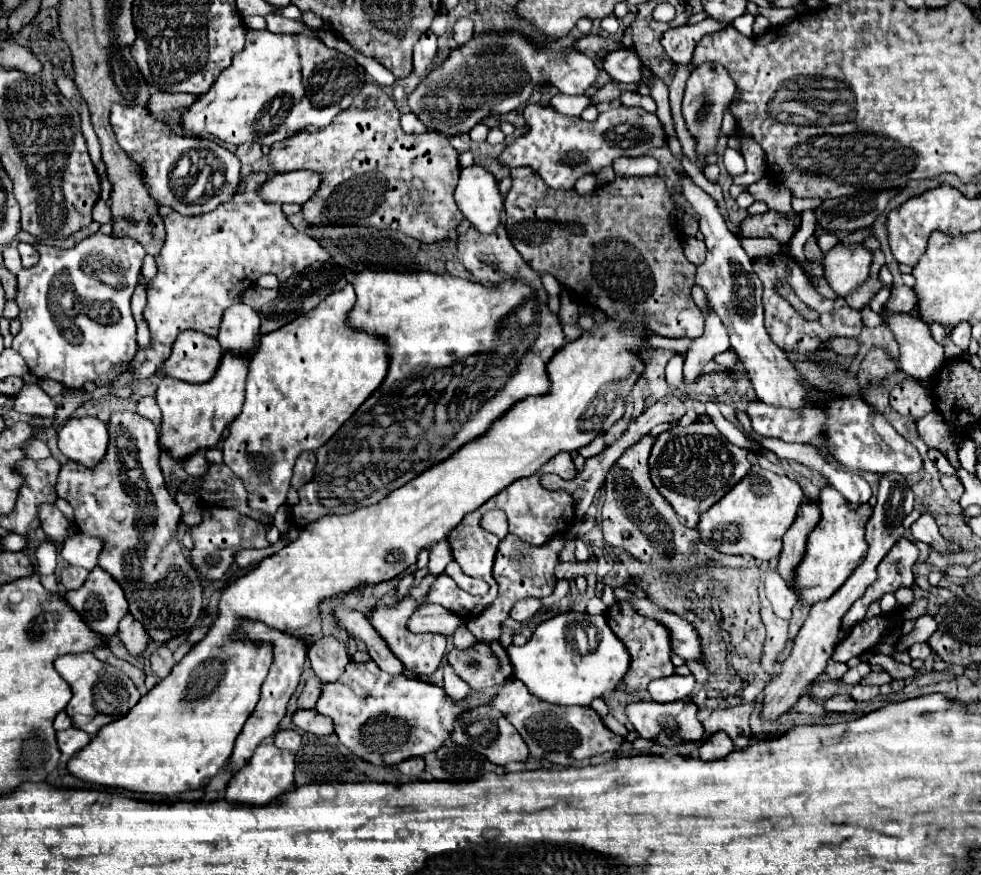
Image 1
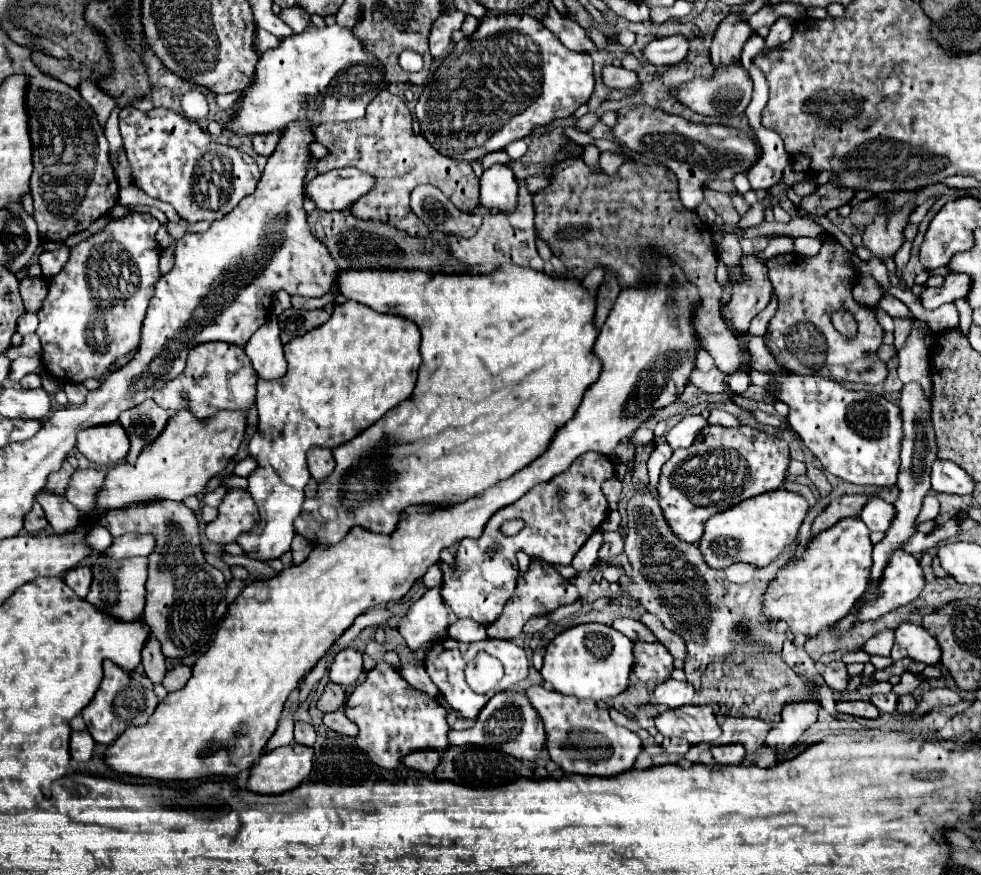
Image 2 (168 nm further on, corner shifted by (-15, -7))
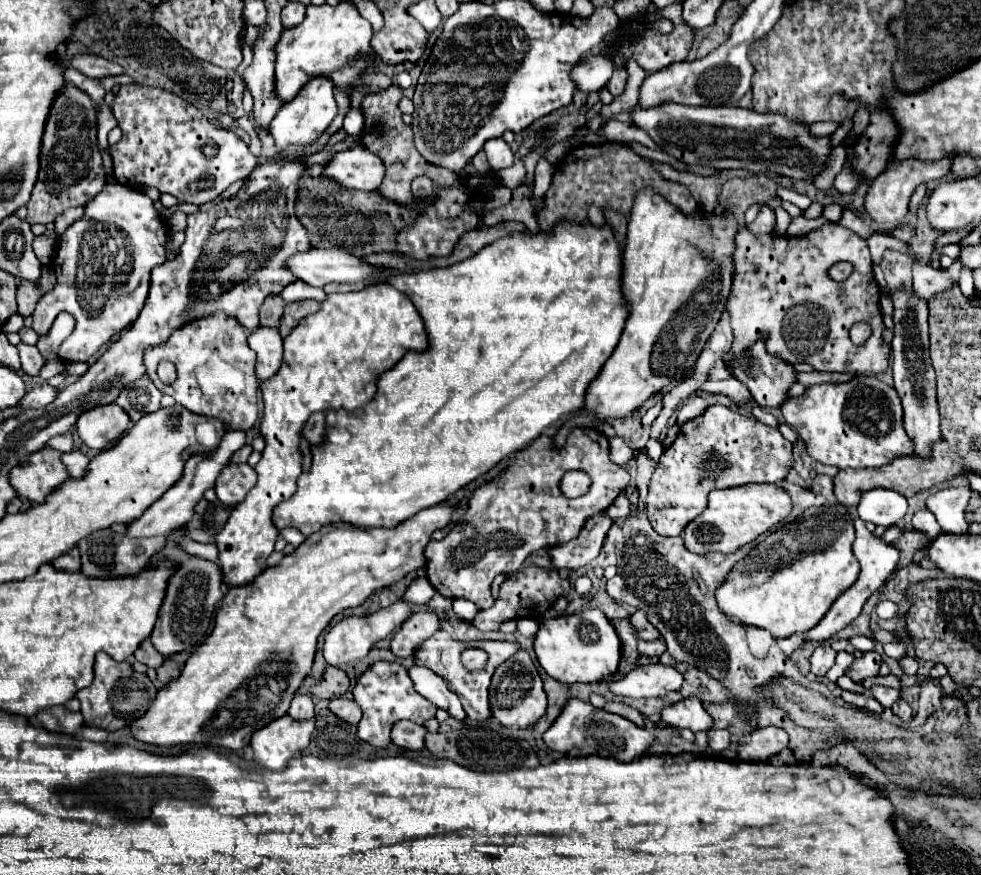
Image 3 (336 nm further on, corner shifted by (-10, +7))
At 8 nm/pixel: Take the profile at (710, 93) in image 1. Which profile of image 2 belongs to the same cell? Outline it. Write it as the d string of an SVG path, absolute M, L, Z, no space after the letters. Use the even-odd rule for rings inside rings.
M729 14L715 32L711 44L711 62L719 68L719 64L731 64L731 60L737 60L751 34L753 30L747 20L741 20L737 14Z

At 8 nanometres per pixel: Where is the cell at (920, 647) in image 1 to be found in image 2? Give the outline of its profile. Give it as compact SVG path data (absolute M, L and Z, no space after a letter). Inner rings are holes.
M904 622L895 630L895 643L891 650L891 660L897 662L905 657L923 664L939 664L941 648L939 644L927 634L923 626L915 626Z

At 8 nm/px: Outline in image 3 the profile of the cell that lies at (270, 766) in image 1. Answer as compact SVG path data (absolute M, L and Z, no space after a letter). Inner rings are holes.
M282 716L278 722L270 722L266 730L254 734L250 742L254 750L252 760L268 770L284 770L288 762L310 744L312 730L314 720L298 722L290 716Z

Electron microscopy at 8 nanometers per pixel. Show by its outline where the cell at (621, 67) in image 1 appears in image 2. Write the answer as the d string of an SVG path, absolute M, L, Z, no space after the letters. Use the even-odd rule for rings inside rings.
M605 66L601 70L601 80L603 84L609 88L609 90L625 90L625 88L631 88L633 84L637 84L637 74L631 72L631 70L625 70L623 66L621 68L615 68L615 66Z

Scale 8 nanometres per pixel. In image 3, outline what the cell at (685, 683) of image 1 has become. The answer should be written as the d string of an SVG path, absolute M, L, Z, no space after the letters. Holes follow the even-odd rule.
M638 664L622 680L612 682L610 690L630 698L664 698L672 690L680 690L682 674L666 664Z

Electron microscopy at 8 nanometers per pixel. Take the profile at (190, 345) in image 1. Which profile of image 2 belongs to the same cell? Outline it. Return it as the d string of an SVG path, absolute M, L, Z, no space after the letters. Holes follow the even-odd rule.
M205 342L189 352L183 374L169 380L153 398L165 410L189 410L199 420L207 420L219 410L241 410L247 414L255 404L255 376L255 368L243 348L223 342Z

